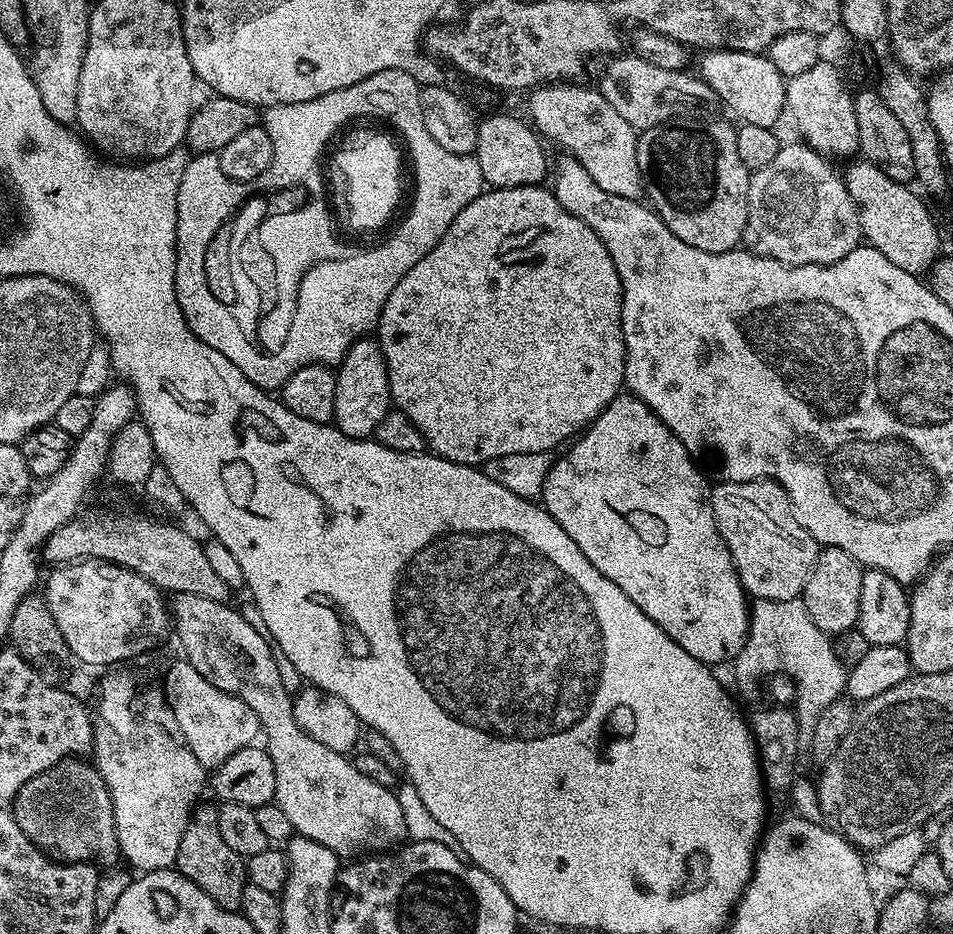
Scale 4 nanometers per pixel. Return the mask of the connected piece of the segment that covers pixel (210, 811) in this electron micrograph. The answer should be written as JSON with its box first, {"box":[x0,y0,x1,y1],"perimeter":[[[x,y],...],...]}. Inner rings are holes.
{"box":[174,804,246,912],"perimeter":[[[203,804],[192,810],[192,817],[188,819],[188,825],[182,834],[182,842],[178,842],[174,867],[186,878],[190,878],[198,890],[206,890],[206,894],[210,894],[218,906],[227,912],[240,912],[242,890],[246,883],[245,861],[234,850],[230,850],[230,845],[222,839],[222,834],[218,831],[217,805]]]}

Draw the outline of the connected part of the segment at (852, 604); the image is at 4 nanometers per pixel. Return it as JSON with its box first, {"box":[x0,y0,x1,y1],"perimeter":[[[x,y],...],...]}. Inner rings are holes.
{"box":[802,547,865,637],"perimeter":[[[821,547],[817,551],[810,578],[806,578],[802,599],[806,610],[810,610],[810,618],[814,618],[814,626],[818,626],[818,630],[834,637],[839,632],[857,627],[864,573],[865,569],[853,556],[846,554],[846,550]]]}

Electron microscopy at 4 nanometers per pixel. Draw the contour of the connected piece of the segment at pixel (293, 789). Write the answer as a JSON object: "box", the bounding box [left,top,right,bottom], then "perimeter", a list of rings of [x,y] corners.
{"box":[170,593,407,858],"perimeter":[[[175,593],[170,600],[170,615],[174,625],[174,636],[180,639],[180,648],[184,651],[181,652],[183,659],[187,660],[190,666],[194,666],[194,670],[198,670],[198,674],[202,674],[202,678],[206,678],[206,682],[210,682],[210,686],[218,686],[218,690],[229,692],[238,698],[242,698],[242,702],[246,702],[246,706],[250,706],[250,710],[254,710],[254,714],[258,714],[260,730],[263,739],[268,739],[266,747],[270,758],[274,762],[274,782],[276,783],[276,799],[274,803],[282,806],[282,811],[290,817],[293,833],[310,838],[314,842],[322,842],[322,846],[326,846],[340,858],[344,858],[344,856],[356,858],[376,854],[380,851],[386,852],[401,845],[407,839],[407,830],[402,806],[398,803],[395,791],[384,786],[379,786],[378,782],[373,782],[364,774],[359,773],[355,763],[345,753],[330,750],[330,746],[322,746],[322,742],[314,742],[314,738],[310,738],[304,733],[302,726],[298,726],[298,722],[294,718],[294,706],[292,705],[294,696],[291,691],[288,693],[288,688],[284,685],[283,678],[280,677],[280,668],[276,665],[277,657],[274,655],[274,648],[270,643],[269,637],[255,623],[252,625],[242,613],[235,612],[234,609],[228,607],[229,605],[225,602],[214,602],[210,598],[202,598],[198,594]]]}

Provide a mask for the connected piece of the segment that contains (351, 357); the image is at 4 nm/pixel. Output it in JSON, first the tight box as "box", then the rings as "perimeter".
{"box":[332,339,393,440],"perimeter":[[[379,339],[355,340],[335,369],[335,374],[336,389],[332,415],[335,427],[355,440],[369,439],[375,433],[378,422],[382,422],[382,418],[386,418],[386,414],[393,407],[386,358],[380,349]]]}

